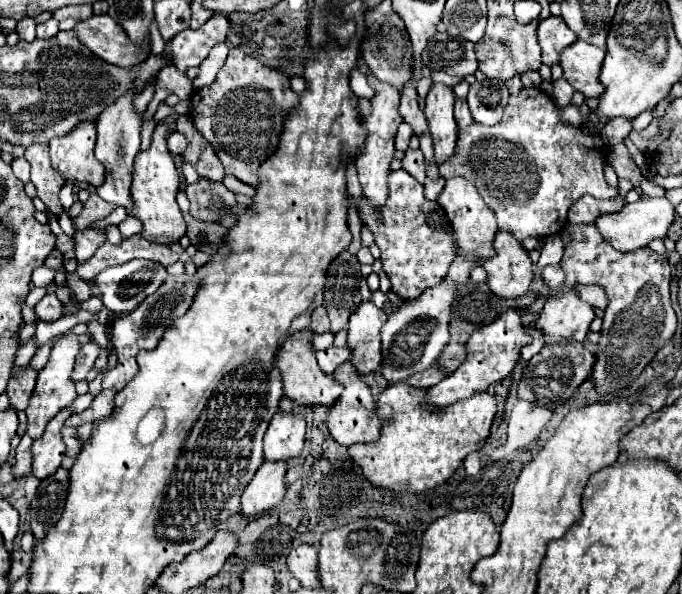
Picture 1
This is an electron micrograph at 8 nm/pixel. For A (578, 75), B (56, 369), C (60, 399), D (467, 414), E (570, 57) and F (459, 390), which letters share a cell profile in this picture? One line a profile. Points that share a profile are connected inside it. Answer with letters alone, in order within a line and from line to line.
A E
B C
D
F

